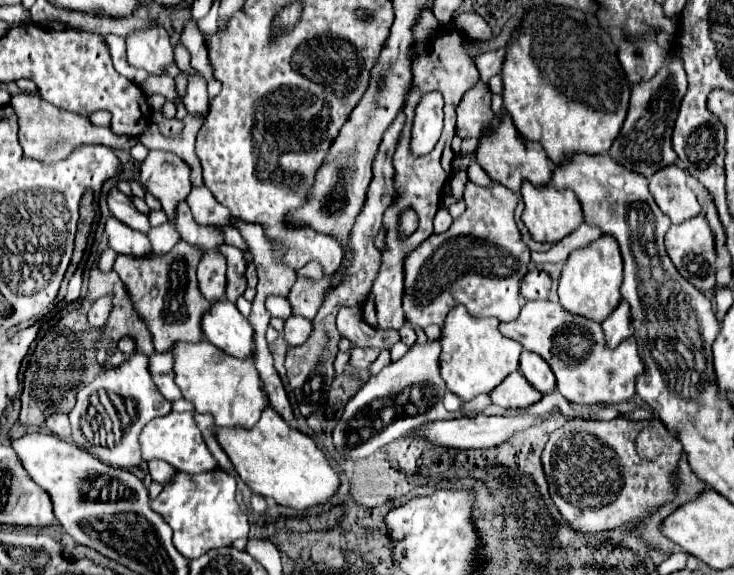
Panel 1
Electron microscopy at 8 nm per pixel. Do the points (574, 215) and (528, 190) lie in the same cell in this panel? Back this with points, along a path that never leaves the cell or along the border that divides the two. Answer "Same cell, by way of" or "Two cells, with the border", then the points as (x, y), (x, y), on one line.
Same cell, by way of (570, 208)

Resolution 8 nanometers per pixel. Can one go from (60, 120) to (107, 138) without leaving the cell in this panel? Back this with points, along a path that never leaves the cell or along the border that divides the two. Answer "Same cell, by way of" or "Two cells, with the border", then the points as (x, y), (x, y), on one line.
Same cell, by way of (88, 138)

